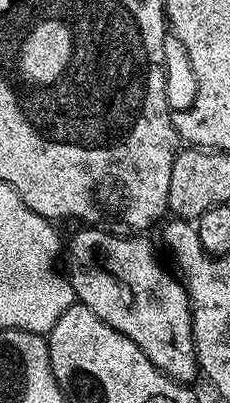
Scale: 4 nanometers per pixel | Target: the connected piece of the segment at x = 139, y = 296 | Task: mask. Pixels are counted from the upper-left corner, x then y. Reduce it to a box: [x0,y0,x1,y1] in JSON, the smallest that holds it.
[65,227,201,384]

